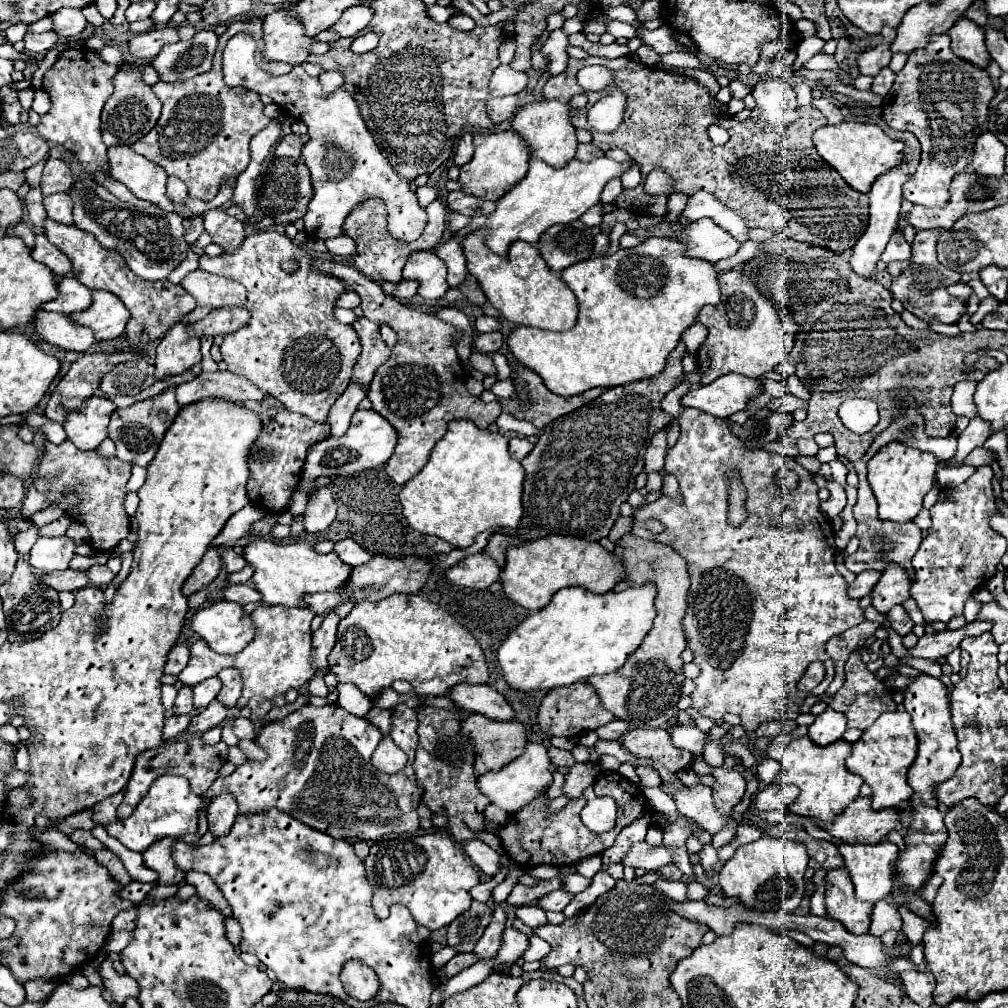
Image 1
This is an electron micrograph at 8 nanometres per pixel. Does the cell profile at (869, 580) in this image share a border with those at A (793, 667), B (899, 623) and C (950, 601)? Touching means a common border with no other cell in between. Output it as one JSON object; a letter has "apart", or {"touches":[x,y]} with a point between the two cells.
{"A":{"touches":[848,595]},"B":"apart","C":"apart"}

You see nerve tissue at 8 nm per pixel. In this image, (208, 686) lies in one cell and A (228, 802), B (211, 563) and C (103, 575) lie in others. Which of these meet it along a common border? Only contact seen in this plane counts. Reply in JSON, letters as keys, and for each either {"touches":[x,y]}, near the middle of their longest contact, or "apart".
{"A":"apart","B":"apart","C":"apart"}

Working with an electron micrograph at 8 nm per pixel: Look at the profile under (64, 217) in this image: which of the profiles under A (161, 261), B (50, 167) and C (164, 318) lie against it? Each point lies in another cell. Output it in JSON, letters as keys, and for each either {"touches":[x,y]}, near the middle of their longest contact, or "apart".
{"A":{"touches":[72,206]},"B":{"touches":[56,193]},"C":{"touches":[59,222]}}

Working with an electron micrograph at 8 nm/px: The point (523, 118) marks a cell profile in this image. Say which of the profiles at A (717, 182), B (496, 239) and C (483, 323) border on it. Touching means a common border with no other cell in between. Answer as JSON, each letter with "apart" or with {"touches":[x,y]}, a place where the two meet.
{"A":{"touches":[557,99]},"B":{"touches":[552,165]},"C":"apart"}

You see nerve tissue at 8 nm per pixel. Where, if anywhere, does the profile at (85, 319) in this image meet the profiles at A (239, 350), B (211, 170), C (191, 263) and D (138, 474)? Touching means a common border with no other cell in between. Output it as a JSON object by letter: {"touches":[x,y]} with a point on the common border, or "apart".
{"A":"apart","B":"apart","C":"apart","D":"apart"}

